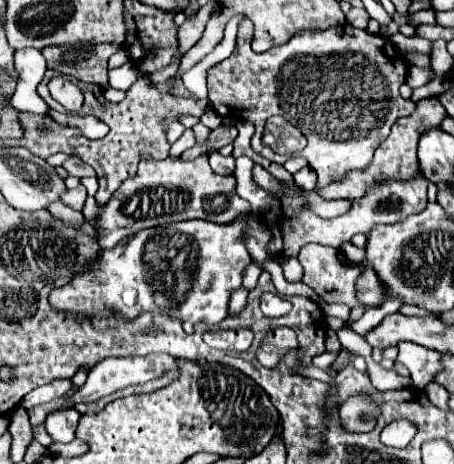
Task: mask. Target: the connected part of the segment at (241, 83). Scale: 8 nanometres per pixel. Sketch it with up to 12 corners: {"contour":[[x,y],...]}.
{"contour":[[252,22],[208,72],[220,116],[286,116],[320,188],[370,164],[406,58],[386,36],[300,30],[256,54]]}

